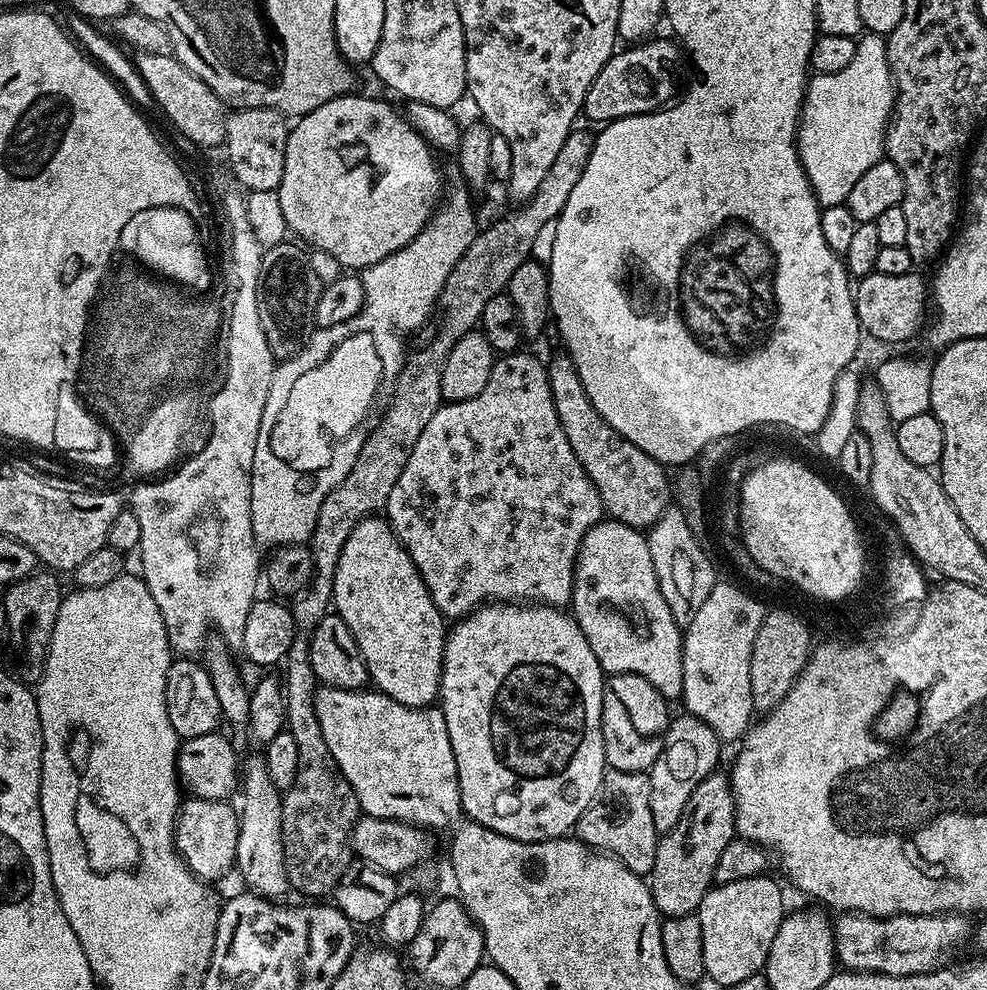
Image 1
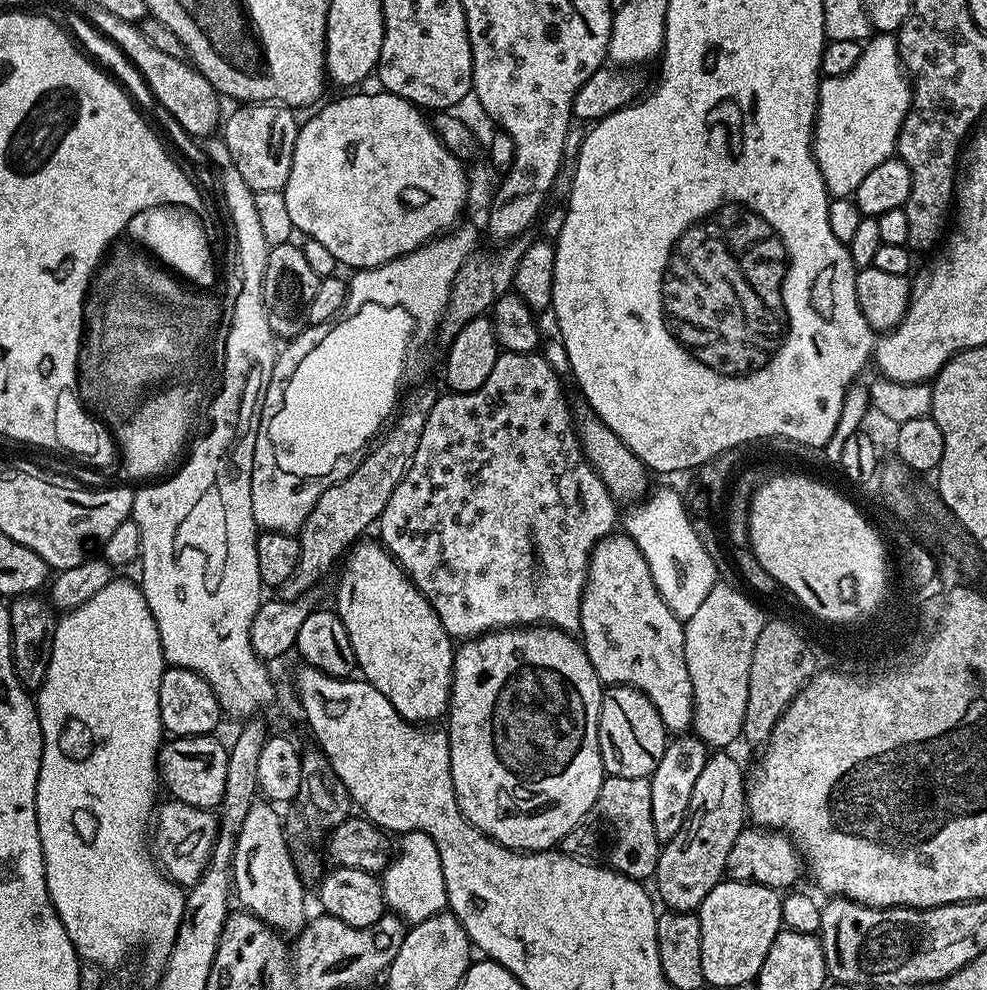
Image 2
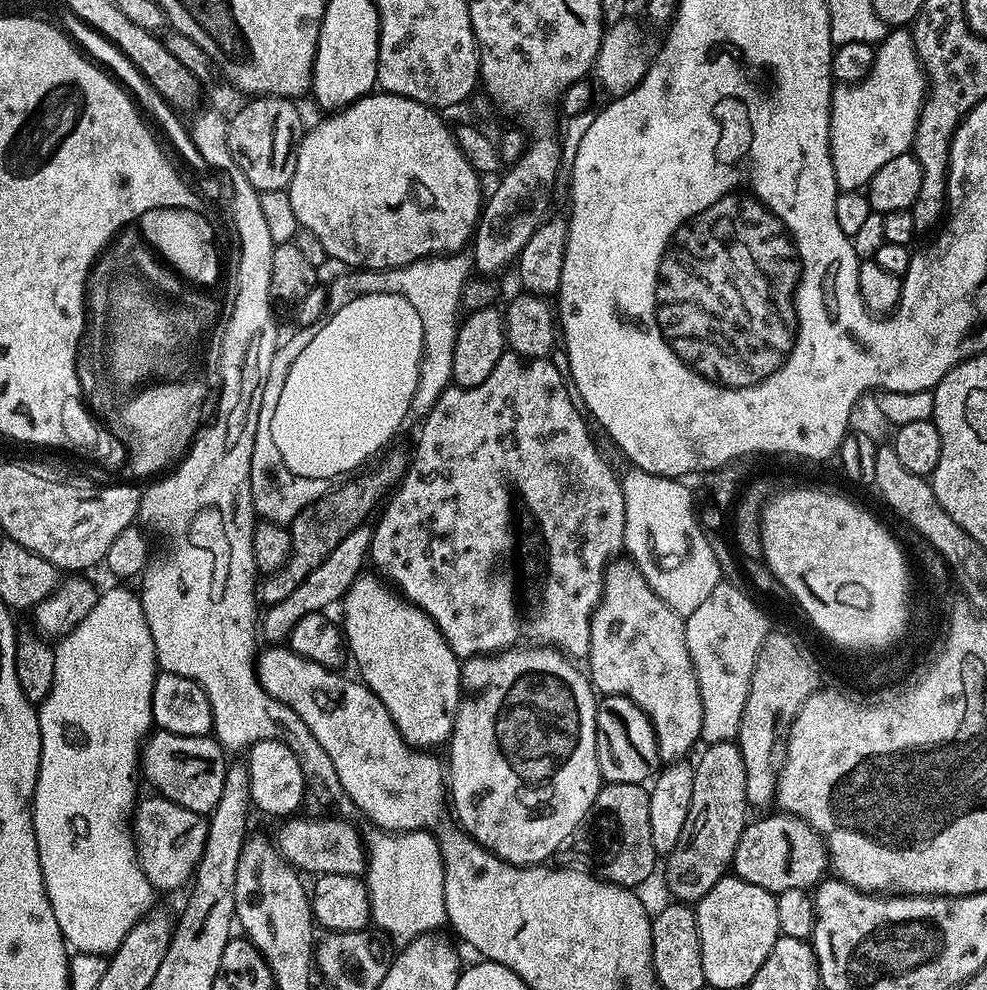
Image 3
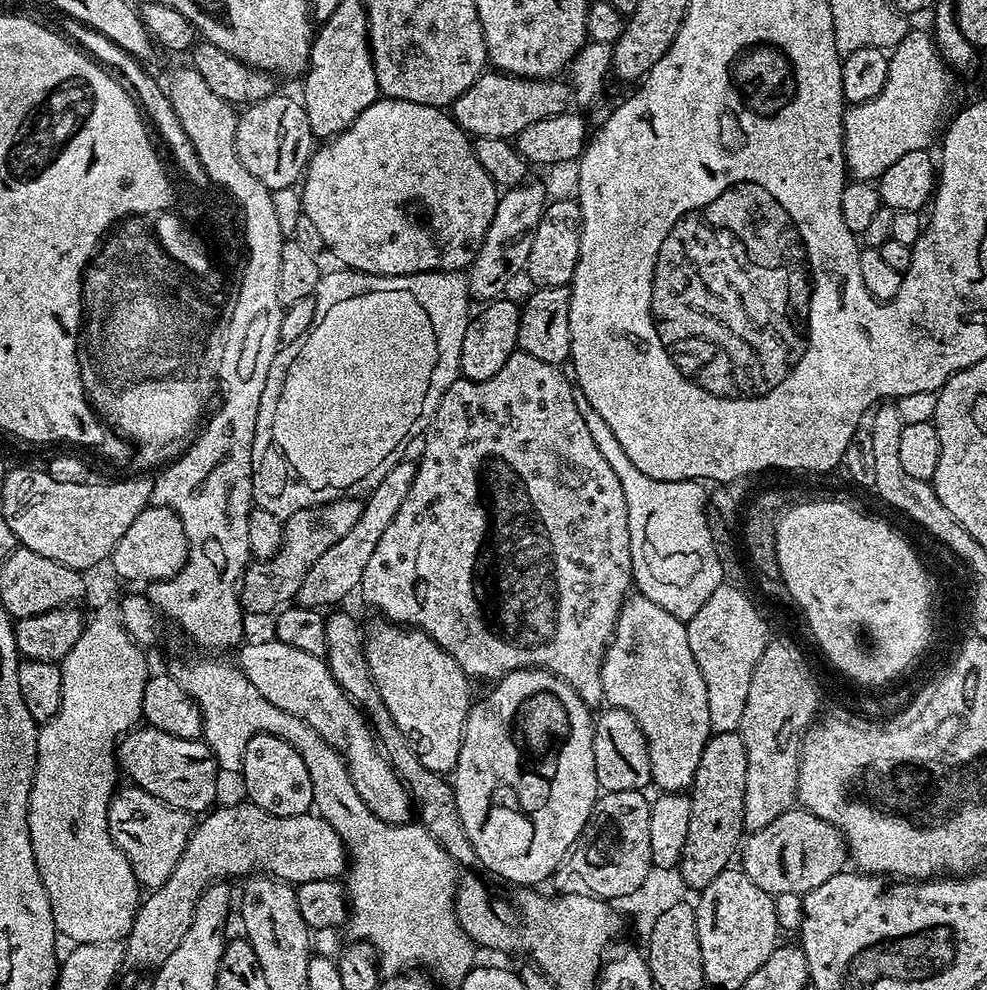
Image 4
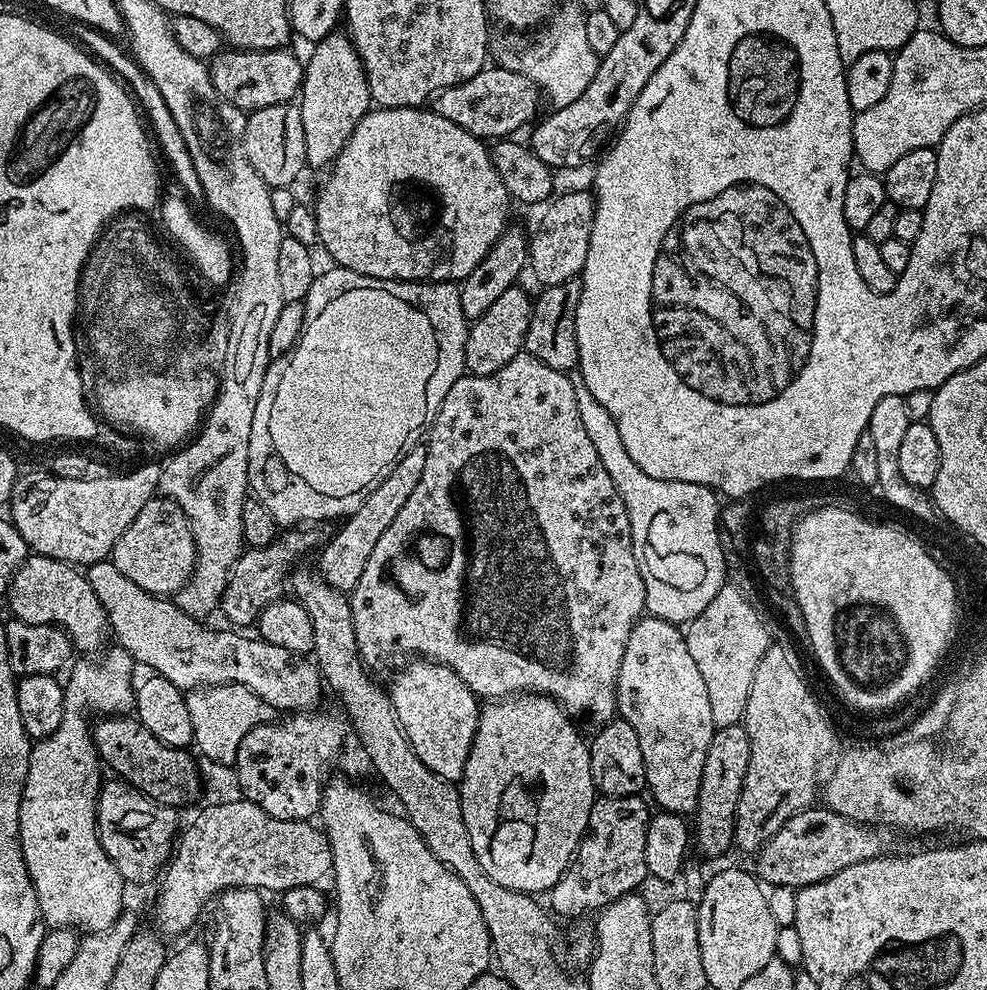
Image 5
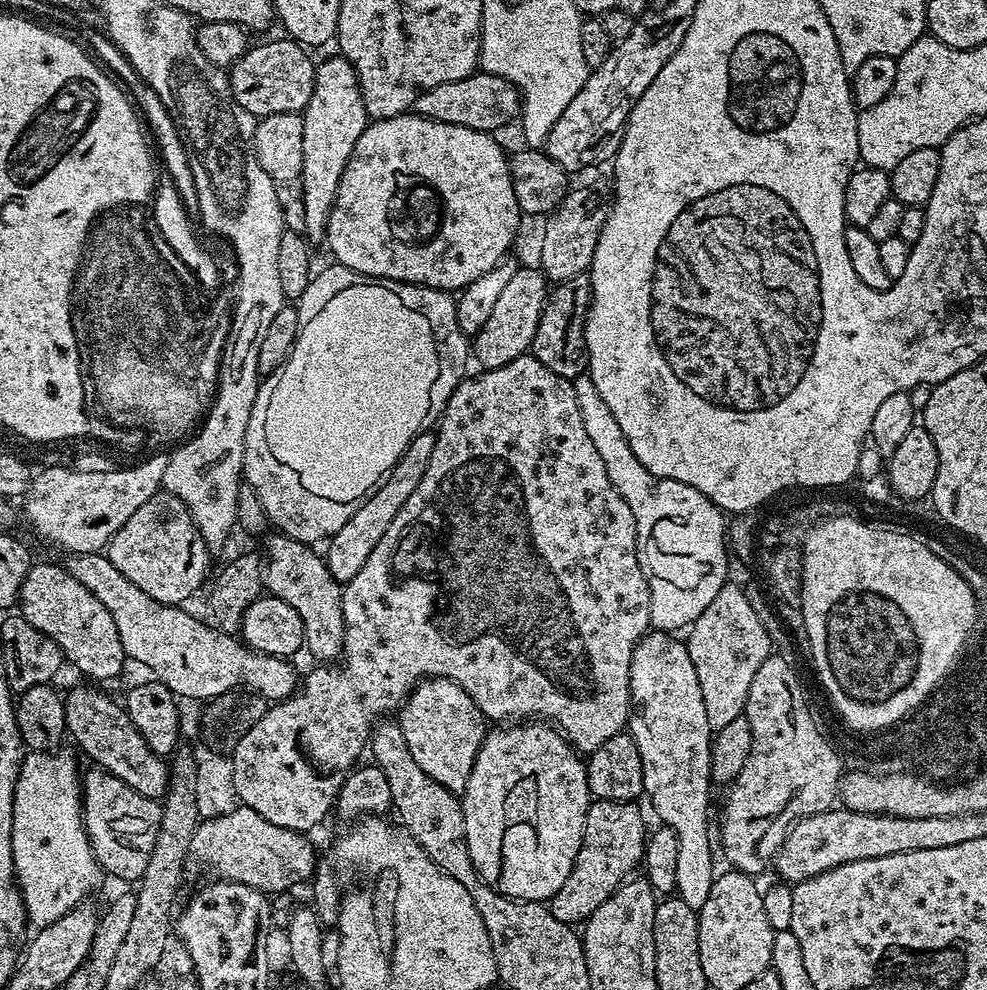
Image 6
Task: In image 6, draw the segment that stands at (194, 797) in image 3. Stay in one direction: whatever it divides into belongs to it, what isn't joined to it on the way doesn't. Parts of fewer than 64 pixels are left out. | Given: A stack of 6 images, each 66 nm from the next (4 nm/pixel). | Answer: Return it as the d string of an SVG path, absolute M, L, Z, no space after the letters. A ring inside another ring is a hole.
M88 686L92 688L72 688L64 696L64 709L66 710L67 735L73 740L86 755L92 759L91 763L97 768L103 768L105 773L110 776L122 778L126 786L138 790L138 794L148 796L151 800L160 800L168 790L168 777L170 775L169 765L165 757L156 756L154 750L138 734L134 722L129 718L123 703L115 704L104 692L99 692L99 687Z

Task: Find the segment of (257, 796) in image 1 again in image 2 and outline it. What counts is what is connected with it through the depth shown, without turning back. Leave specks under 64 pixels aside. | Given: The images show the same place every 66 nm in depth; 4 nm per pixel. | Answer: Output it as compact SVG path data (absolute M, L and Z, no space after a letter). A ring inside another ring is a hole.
M257 799L250 806L250 812L246 814L242 822L242 831L238 834L238 846L234 846L234 858L232 859L232 882L234 885L235 899L240 899L239 907L245 912L251 912L268 925L269 928L281 933L296 934L303 929L306 923L304 916L304 887L305 881L301 879L297 865L292 860L290 836L286 831L286 824L280 821L277 805L263 799Z

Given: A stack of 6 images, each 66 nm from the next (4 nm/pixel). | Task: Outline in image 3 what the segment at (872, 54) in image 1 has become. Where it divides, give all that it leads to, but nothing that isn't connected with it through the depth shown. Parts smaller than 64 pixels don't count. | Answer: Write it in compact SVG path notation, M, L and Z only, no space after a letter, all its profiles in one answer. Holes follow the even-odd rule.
M896 26L885 35L876 48L874 66L870 74L857 84L841 84L833 87L832 109L830 110L830 150L834 162L834 178L840 192L855 192L863 189L898 154L909 151L914 142L920 111L926 95L924 67L914 46L911 31L904 26Z

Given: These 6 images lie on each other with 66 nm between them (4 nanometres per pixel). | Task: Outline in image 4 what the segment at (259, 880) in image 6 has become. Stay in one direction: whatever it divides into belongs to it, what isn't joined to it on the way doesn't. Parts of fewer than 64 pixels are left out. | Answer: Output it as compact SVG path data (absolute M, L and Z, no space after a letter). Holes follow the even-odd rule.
M249 800L243 803L217 807L209 811L201 819L203 821L201 823L199 821L193 827L186 850L183 851L181 858L178 858L170 878L166 878L163 886L151 889L143 897L132 920L132 929L129 930L126 943L123 945L123 959L128 964L132 963L136 968L155 970L162 962L166 962L166 958L174 954L178 942L182 942L183 935L190 928L190 918L194 918L194 906L198 898L211 884L217 883L221 878L232 878L228 876L247 878L261 872L295 886L311 880L335 880L345 875L348 854L344 850L344 839L334 830L334 826L330 826L330 822L326 822L311 811L297 816L278 816L262 810Z

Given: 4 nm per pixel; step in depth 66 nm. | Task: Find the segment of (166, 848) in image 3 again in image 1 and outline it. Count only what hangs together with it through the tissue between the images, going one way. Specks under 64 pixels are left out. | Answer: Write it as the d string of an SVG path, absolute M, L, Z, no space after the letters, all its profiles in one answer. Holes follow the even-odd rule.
M188 798L176 814L176 850L180 859L199 880L213 882L233 871L238 850L240 818L228 800L198 800Z

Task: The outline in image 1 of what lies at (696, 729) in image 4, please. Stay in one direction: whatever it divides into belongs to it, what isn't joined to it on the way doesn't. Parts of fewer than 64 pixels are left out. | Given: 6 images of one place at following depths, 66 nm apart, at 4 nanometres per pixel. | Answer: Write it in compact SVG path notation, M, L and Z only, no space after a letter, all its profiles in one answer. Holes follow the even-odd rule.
M601 518L586 534L580 543L580 549L576 555L576 569L574 570L574 582L572 583L572 603L570 605L571 615L574 617L574 623L577 629L584 636L586 642L590 642L592 656L598 658L601 669L608 674L638 674L650 682L662 694L664 699L672 702L676 696L682 693L682 654L684 653L684 642L682 639L681 625L677 624L674 614L670 614L670 606L660 589L658 574L654 570L654 558L650 558L650 546L648 545L647 535L639 528L626 526L620 520L611 518Z

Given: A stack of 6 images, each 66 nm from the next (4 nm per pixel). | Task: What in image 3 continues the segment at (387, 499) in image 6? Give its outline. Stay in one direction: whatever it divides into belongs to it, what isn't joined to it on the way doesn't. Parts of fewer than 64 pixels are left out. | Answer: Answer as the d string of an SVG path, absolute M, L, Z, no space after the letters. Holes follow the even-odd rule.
M361 526L350 530L350 534L346 534L346 538L342 538L342 542L334 546L334 550L330 550L328 557L314 570L310 570L310 574L300 583L298 590L294 590L294 594L282 598L282 602L267 605L265 612L268 613L265 616L263 613L258 624L263 639L265 636L268 639L267 643L272 646L283 645L287 641L290 630L294 630L299 619L306 618L306 614L324 612L331 604L339 605L344 595L350 590L352 583L365 571L371 551L372 528Z

